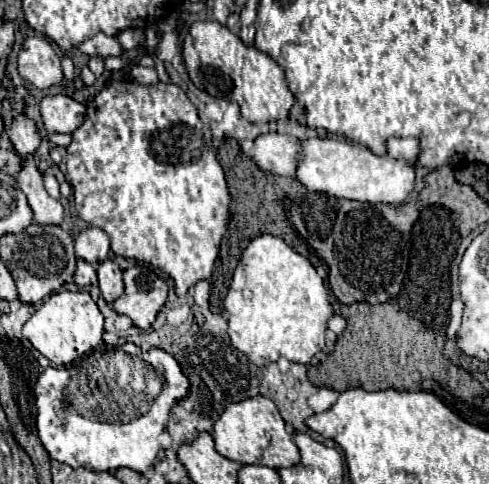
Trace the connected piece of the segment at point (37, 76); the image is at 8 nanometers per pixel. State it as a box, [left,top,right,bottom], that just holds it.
[17,37,63,89]

